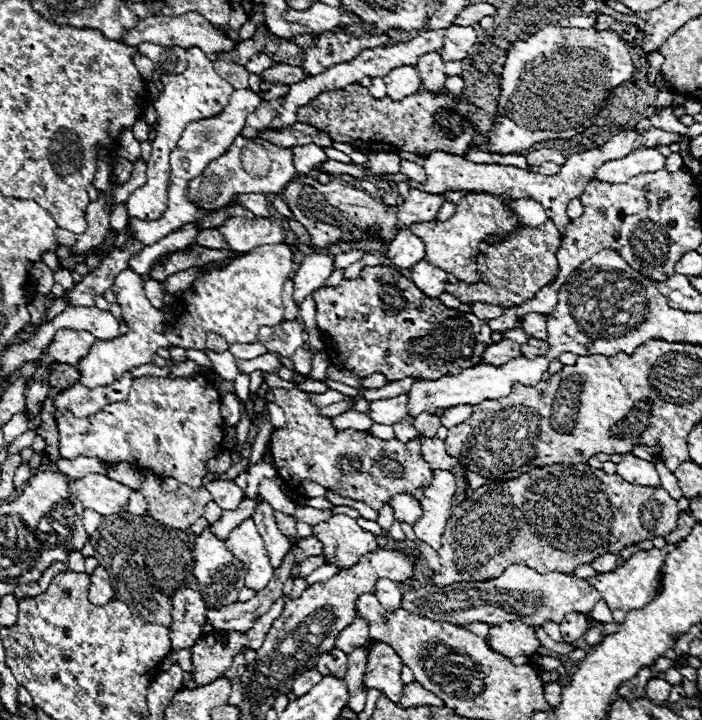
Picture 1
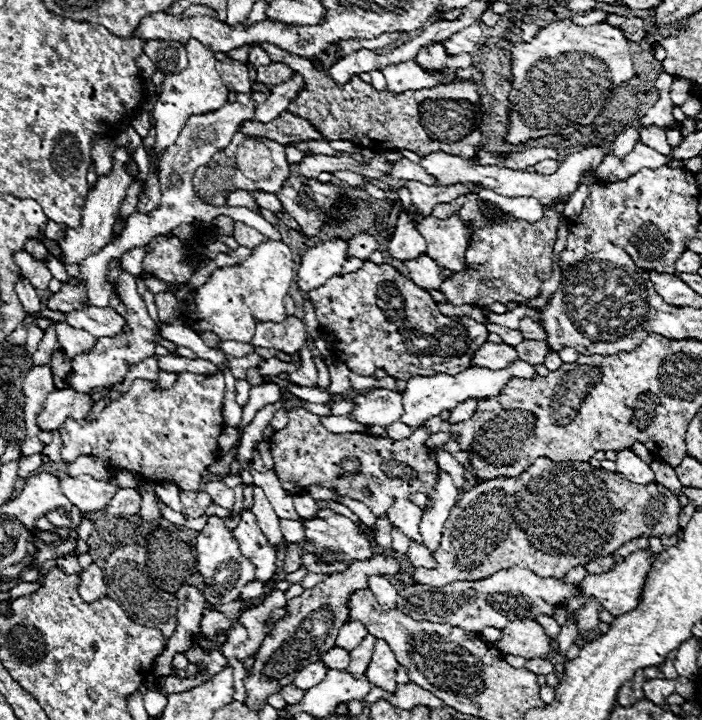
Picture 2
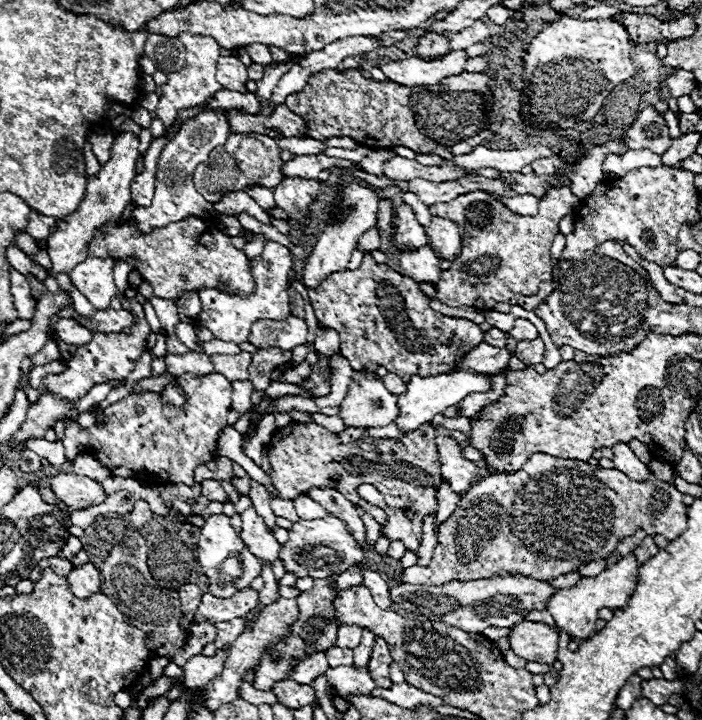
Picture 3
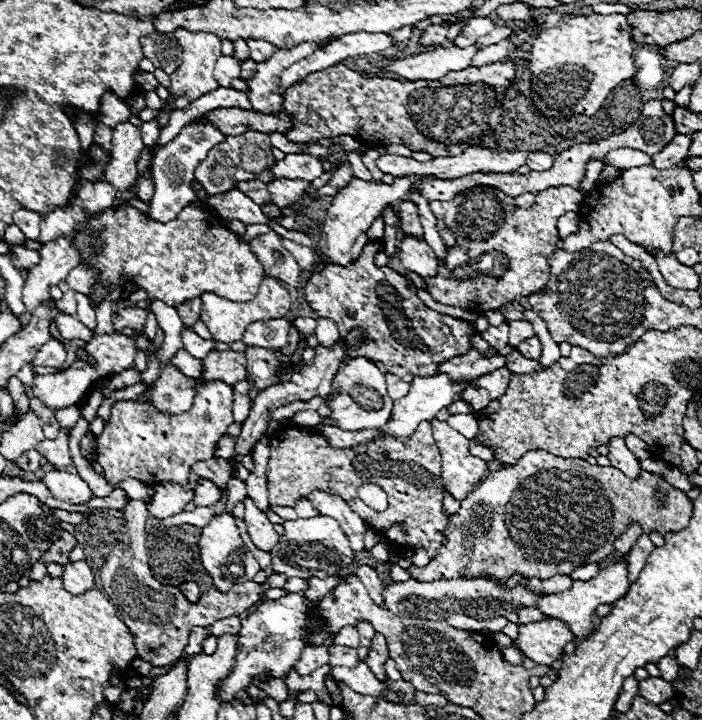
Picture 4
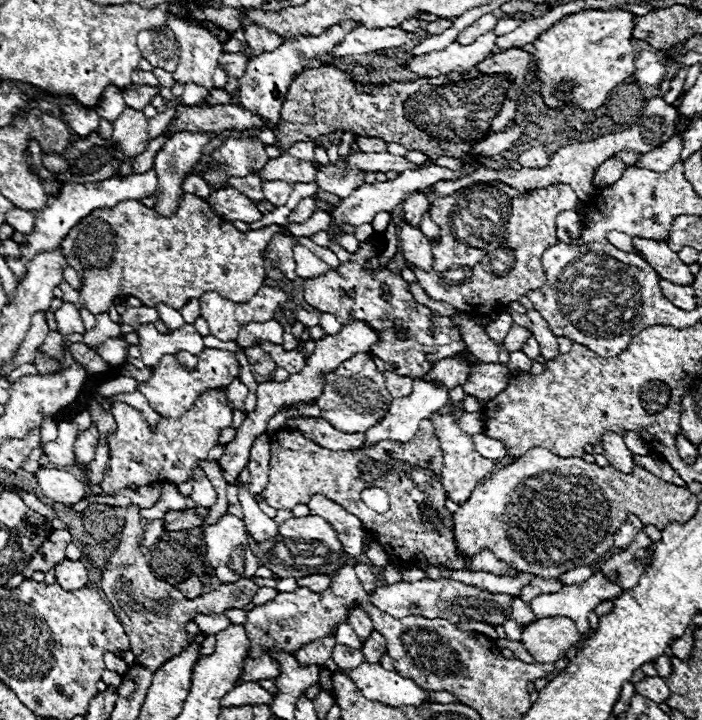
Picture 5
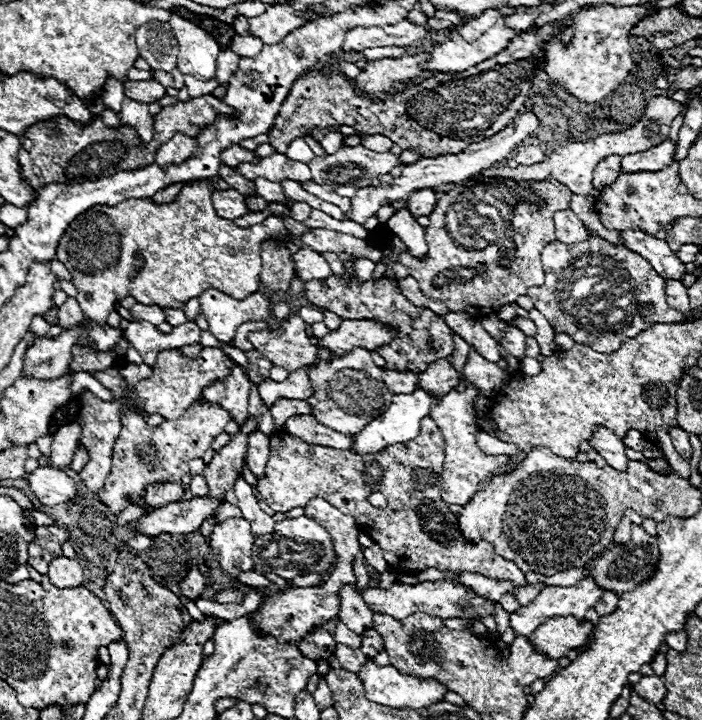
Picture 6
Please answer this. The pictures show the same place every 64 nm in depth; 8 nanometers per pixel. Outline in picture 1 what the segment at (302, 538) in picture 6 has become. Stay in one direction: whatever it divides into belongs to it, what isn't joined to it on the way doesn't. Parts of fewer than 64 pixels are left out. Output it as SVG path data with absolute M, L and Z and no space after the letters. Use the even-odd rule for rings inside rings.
M334 514L328 522L314 524L312 536L318 536L326 544L326 564L338 568L350 568L358 558L378 550L378 538L368 530L362 530L354 518L346 514Z

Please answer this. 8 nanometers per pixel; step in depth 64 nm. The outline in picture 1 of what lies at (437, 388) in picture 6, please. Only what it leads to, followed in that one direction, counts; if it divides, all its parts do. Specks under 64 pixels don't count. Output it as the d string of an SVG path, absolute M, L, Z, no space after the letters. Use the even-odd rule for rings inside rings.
M502 340L498 344L490 344L490 348L486 348L486 352L482 354L484 364L494 364L494 366L502 366L506 362L510 362L512 358L522 356L520 352L520 344L514 344L512 340Z

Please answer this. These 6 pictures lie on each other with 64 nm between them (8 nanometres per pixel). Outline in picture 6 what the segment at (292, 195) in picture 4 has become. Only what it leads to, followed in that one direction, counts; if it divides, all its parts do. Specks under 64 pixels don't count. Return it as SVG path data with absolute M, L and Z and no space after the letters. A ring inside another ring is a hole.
M256 178L254 190L256 190L256 196L264 198L266 202L284 202L284 194L282 194L282 188L280 188L278 182Z

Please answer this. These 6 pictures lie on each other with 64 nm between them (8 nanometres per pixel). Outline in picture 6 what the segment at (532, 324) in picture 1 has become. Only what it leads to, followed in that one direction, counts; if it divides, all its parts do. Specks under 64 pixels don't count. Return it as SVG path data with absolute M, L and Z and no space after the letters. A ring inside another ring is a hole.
M512 326L512 328L508 328L508 332L504 334L504 338L500 338L500 344L502 344L512 356L524 358L524 340L526 340L524 332L522 332L520 328Z

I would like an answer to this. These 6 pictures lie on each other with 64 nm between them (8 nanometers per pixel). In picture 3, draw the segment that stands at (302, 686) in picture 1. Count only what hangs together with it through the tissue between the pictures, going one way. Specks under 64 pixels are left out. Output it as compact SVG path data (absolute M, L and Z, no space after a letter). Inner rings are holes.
M314 652L314 654L306 654L294 668L292 680L298 684L310 684L320 672L328 670L328 662L326 662L326 654L324 652Z

